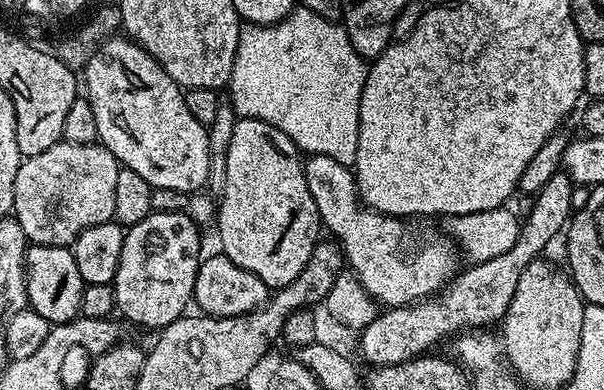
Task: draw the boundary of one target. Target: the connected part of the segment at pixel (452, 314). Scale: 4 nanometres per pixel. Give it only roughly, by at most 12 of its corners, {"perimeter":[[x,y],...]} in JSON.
{"perimeter":[[567,174],[549,177],[509,253],[439,294],[380,310],[357,335],[367,365],[428,354],[502,324],[521,273],[566,232]]}

